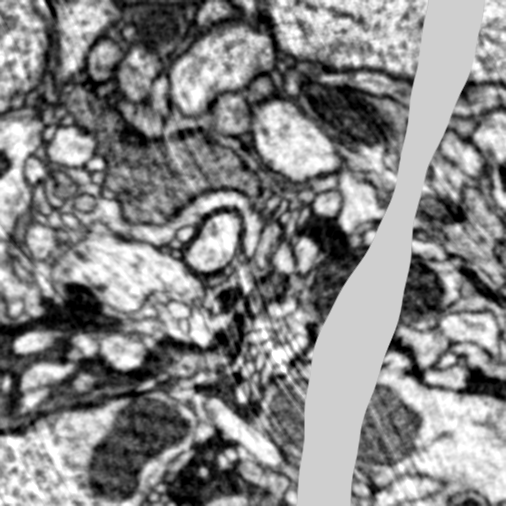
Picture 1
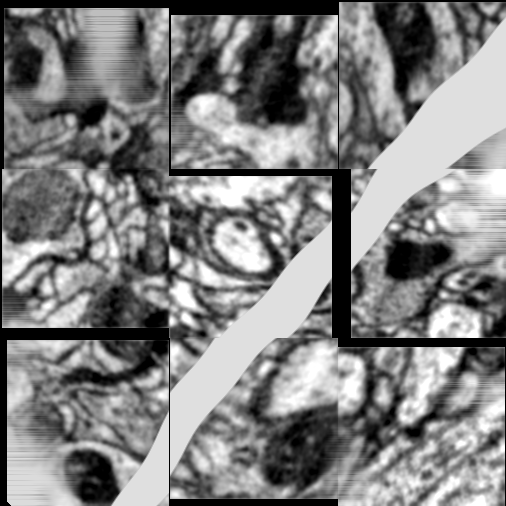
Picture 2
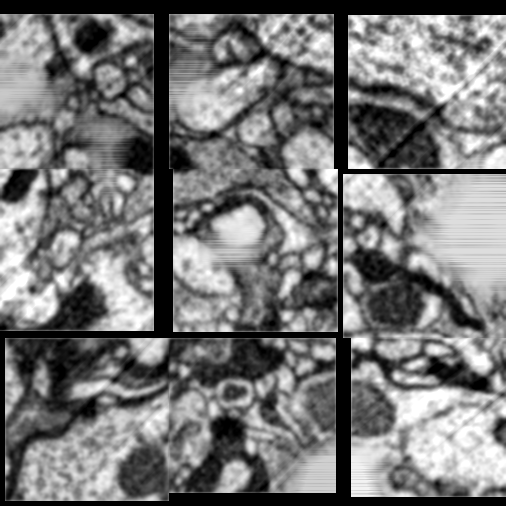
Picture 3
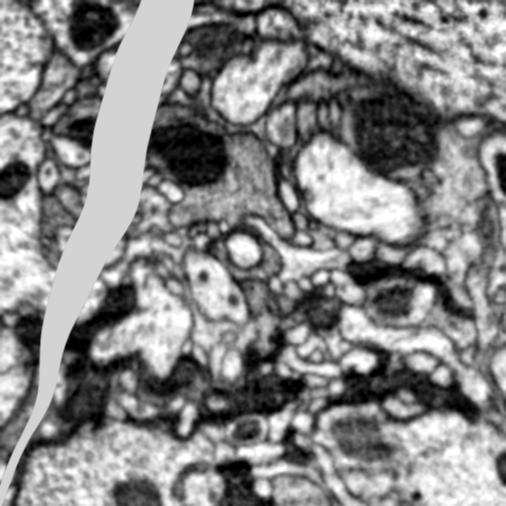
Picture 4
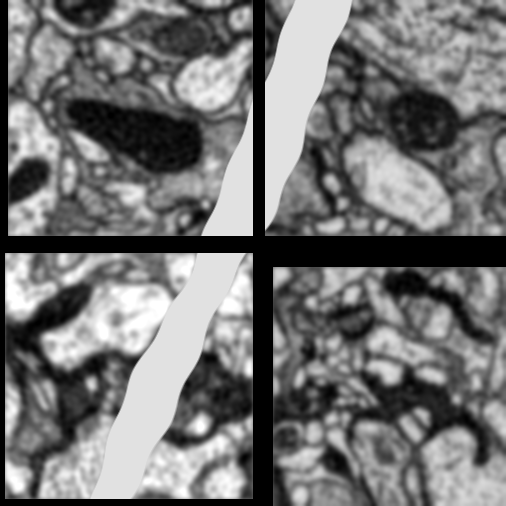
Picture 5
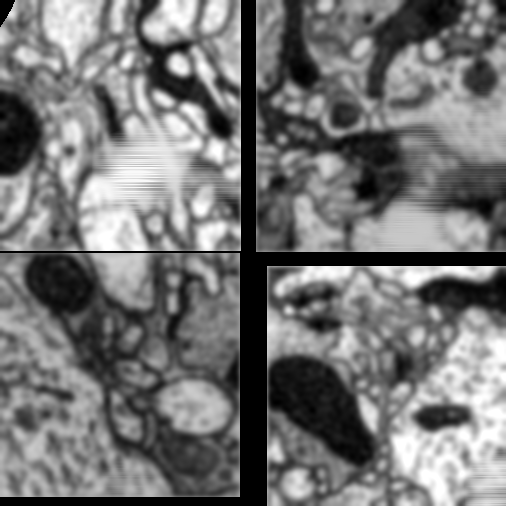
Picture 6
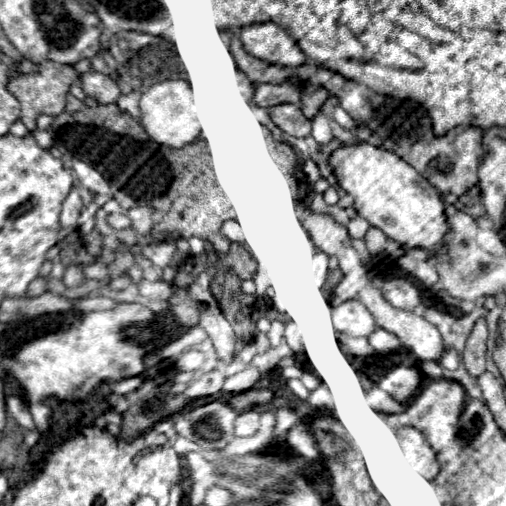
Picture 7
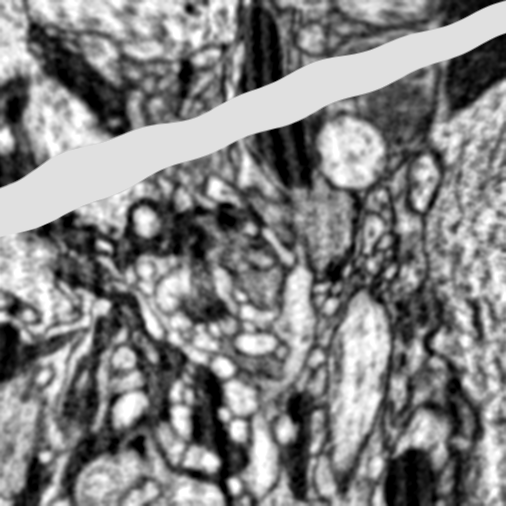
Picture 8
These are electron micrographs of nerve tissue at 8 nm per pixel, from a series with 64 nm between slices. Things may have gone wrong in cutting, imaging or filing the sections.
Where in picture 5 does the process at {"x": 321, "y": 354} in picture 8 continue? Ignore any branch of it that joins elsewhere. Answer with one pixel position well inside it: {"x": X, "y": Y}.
{"x": 381, "y": 224}

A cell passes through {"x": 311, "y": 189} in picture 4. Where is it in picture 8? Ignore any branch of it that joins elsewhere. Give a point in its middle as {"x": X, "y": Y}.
{"x": 360, "y": 352}

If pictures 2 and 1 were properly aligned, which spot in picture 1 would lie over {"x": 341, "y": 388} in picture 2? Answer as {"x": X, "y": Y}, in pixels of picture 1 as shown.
{"x": 286, "y": 135}

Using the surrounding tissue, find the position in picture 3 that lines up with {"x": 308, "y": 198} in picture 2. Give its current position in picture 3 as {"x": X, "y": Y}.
{"x": 123, "y": 213}

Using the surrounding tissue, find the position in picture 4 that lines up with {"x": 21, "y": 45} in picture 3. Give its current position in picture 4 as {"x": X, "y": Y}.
{"x": 16, "y": 44}

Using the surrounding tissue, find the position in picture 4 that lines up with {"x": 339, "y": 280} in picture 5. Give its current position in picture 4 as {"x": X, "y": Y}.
{"x": 300, "y": 268}

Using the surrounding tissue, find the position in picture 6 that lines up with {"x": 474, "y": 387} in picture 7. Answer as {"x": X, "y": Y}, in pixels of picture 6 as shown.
{"x": 130, "y": 22}

